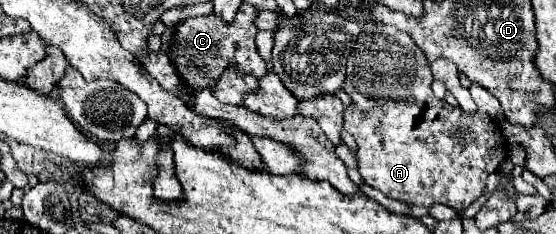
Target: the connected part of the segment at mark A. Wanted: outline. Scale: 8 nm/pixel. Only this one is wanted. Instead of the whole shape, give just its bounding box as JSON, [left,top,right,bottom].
[343,24,507,210]

